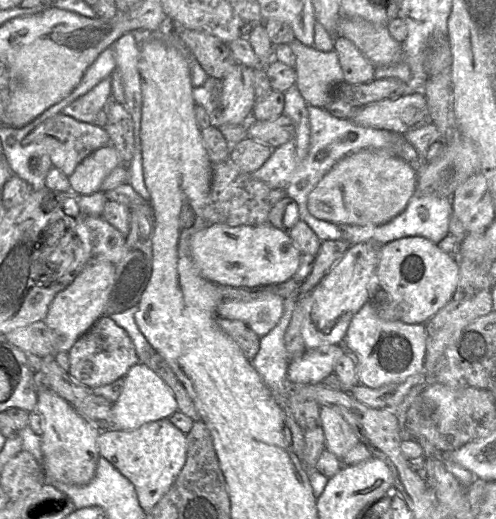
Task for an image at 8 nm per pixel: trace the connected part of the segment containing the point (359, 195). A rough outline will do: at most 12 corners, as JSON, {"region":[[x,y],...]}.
{"region":[[364,149],[308,197],[316,218],[382,225],[417,192],[404,159]]}

